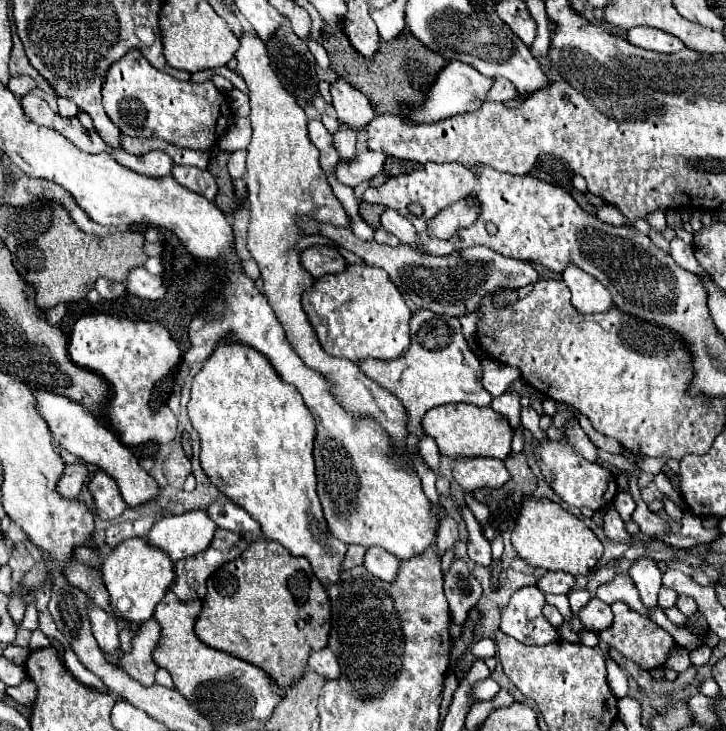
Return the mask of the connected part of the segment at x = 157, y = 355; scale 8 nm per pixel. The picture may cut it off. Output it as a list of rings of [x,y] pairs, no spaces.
[[[106,314],[82,316],[72,326],[68,354],[76,366],[98,374],[108,382],[110,398],[114,398],[106,406],[106,418],[120,434],[124,444],[168,444],[176,438],[176,416],[170,412],[170,408],[166,406],[166,414],[150,408],[150,394],[154,384],[168,376],[170,370],[180,362],[180,348],[164,326],[156,322],[128,320]]]

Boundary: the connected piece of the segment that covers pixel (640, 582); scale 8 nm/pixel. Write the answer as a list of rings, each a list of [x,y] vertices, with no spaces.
[[[640,558],[632,564],[628,574],[630,574],[634,586],[638,588],[642,604],[646,608],[654,608],[658,604],[658,590],[662,586],[662,582],[660,582],[662,572],[658,570],[656,562],[652,558]]]

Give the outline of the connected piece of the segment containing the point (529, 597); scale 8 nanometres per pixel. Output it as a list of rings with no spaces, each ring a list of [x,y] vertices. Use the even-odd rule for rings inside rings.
[[[536,586],[518,588],[502,610],[500,630],[528,646],[542,646],[558,640],[556,628],[544,620],[542,604],[546,604],[544,592],[538,592]]]

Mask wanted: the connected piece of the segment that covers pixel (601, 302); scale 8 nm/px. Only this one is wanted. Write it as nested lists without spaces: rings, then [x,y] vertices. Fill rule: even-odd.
[[[568,266],[562,274],[562,280],[572,292],[572,304],[580,312],[608,312],[612,308],[610,292],[590,274],[576,266]]]

